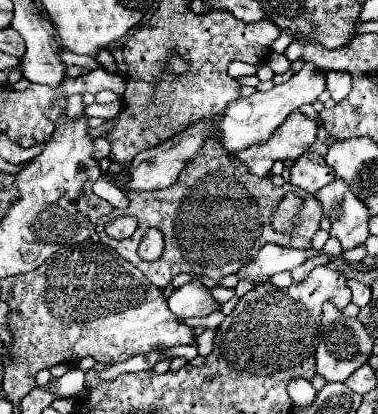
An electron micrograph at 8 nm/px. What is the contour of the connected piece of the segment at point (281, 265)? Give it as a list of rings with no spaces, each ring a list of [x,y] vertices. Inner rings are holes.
[[[267,243],[263,245],[263,249],[259,249],[257,257],[253,261],[249,261],[249,265],[241,267],[237,277],[239,281],[247,281],[251,285],[263,281],[263,279],[271,279],[275,273],[281,271],[291,271],[297,265],[301,265],[305,259],[317,255],[315,249],[309,251],[299,251],[299,249],[287,249],[275,243]]]

